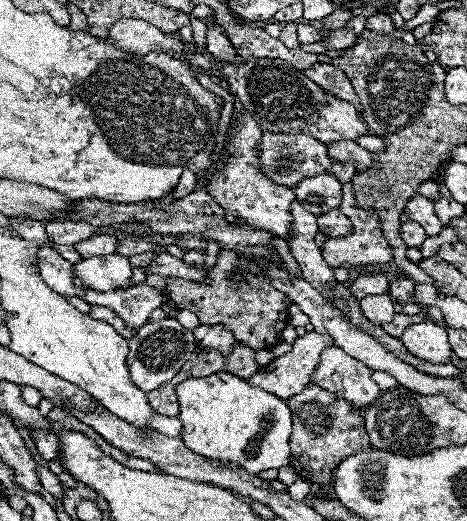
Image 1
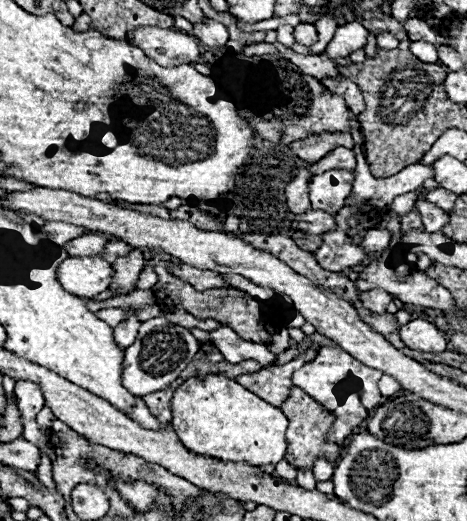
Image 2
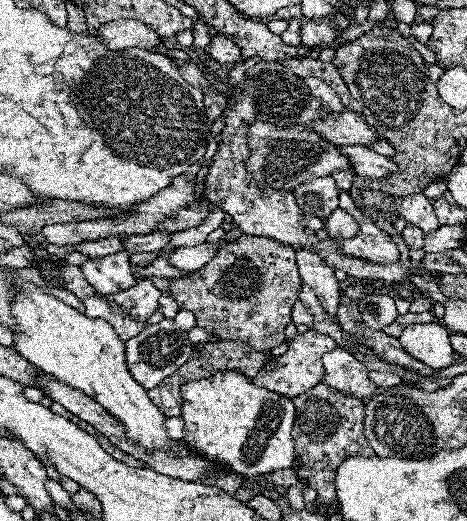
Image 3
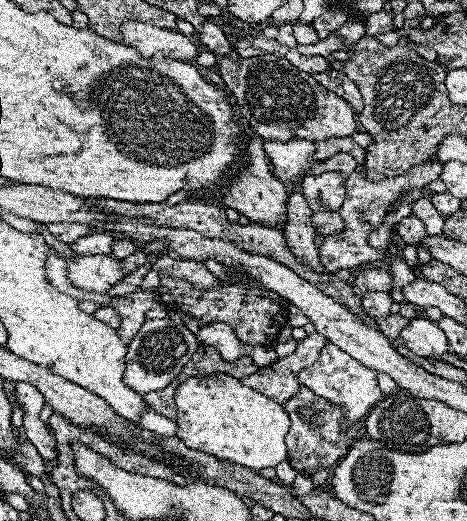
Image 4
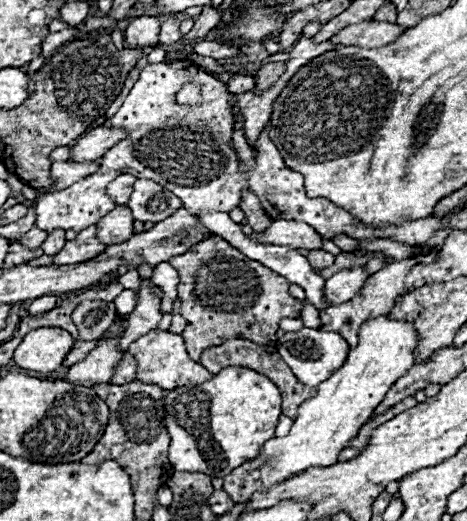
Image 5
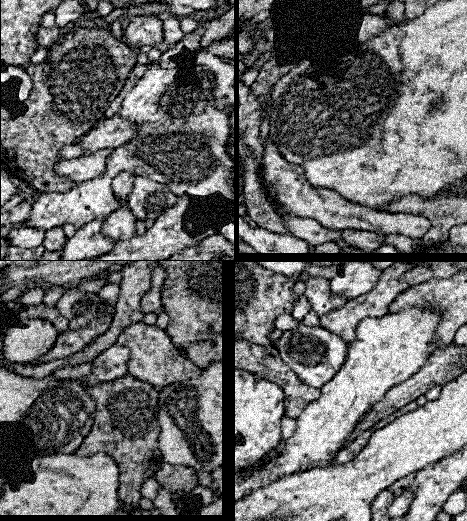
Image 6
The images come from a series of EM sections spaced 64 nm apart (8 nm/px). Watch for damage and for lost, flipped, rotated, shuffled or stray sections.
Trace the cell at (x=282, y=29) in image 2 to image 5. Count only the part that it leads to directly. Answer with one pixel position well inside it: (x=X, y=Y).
(x=170, y=33)

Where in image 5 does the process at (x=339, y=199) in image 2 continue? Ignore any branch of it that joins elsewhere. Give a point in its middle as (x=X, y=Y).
(x=150, y=201)

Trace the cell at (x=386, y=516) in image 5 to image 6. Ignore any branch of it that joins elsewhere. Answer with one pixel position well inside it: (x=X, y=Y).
(x=399, y=508)

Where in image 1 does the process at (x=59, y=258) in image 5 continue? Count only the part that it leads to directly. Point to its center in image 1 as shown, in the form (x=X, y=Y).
(x=365, y=244)

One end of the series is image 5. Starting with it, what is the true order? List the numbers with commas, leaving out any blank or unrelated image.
5, 6, 3, 1, 4, 2

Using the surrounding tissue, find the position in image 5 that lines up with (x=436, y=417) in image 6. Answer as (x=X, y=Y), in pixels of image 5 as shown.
(x=435, y=416)

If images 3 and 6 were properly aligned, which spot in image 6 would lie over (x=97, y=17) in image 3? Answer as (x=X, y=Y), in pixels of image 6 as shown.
(x=374, y=9)

